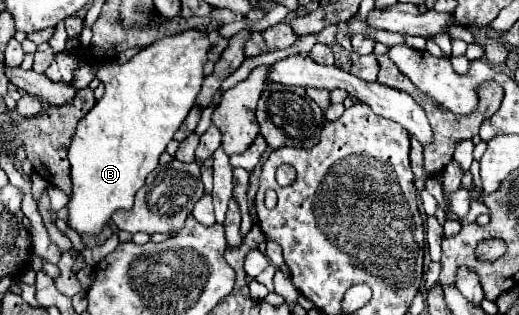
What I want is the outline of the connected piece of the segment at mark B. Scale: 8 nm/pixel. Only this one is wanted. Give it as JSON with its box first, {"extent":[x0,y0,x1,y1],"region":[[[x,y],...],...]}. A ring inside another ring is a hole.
{"extent":[67,29,211,235],"region":[[[187,29],[179,35],[163,37],[143,47],[127,63],[107,63],[95,69],[95,77],[105,85],[105,95],[97,105],[79,121],[69,147],[71,161],[71,181],[73,197],[67,203],[69,221],[67,225],[79,235],[91,233],[97,235],[107,221],[111,221],[113,211],[133,207],[137,189],[145,183],[147,175],[157,167],[159,155],[165,151],[167,143],[173,139],[175,131],[185,121],[187,113],[195,105],[195,99],[201,91],[205,79],[203,65],[207,63],[207,53],[211,49],[205,29]]]}

